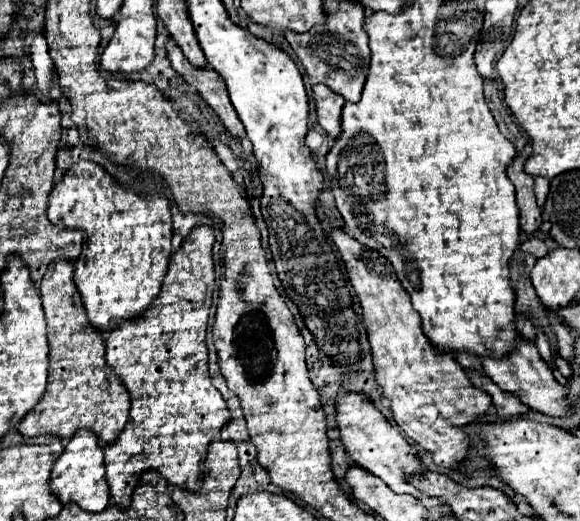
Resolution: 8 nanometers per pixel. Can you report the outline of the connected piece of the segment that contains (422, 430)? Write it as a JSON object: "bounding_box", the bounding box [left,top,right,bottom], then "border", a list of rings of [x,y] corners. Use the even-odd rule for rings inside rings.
{"bounding_box":[331,229,491,469],"border":[[[335,229],[331,233],[331,239],[337,245],[337,249],[339,249],[339,253],[341,253],[343,261],[345,261],[345,269],[347,269],[349,281],[351,281],[357,297],[359,297],[359,303],[361,303],[361,309],[363,309],[363,317],[365,317],[365,325],[367,325],[367,333],[369,333],[371,351],[373,351],[375,377],[377,377],[377,383],[383,389],[383,395],[391,401],[395,423],[419,447],[423,447],[425,451],[431,451],[433,461],[439,467],[459,469],[461,463],[465,461],[465,453],[471,449],[471,441],[469,441],[469,437],[463,431],[451,431],[451,427],[465,429],[469,423],[475,423],[479,417],[483,417],[489,411],[491,397],[485,391],[477,389],[469,381],[469,377],[465,375],[463,367],[451,355],[439,355],[429,345],[427,337],[423,337],[425,333],[421,329],[419,313],[411,307],[411,299],[409,299],[407,291],[397,281],[397,277],[393,273],[393,265],[389,265],[389,261],[385,261],[385,257],[381,257],[379,253],[375,253],[371,249],[365,249],[365,245],[361,245],[359,241],[349,237],[341,229]]]}

